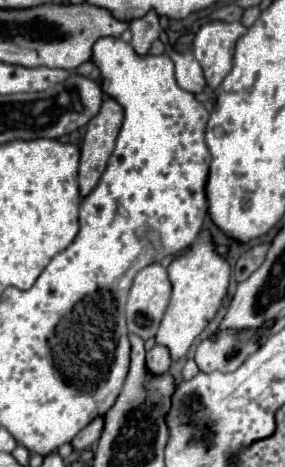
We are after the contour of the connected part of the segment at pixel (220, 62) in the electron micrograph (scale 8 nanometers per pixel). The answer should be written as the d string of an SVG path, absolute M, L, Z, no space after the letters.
M204 22L194 36L194 58L204 70L210 88L216 88L232 68L236 40L246 32L242 22Z

